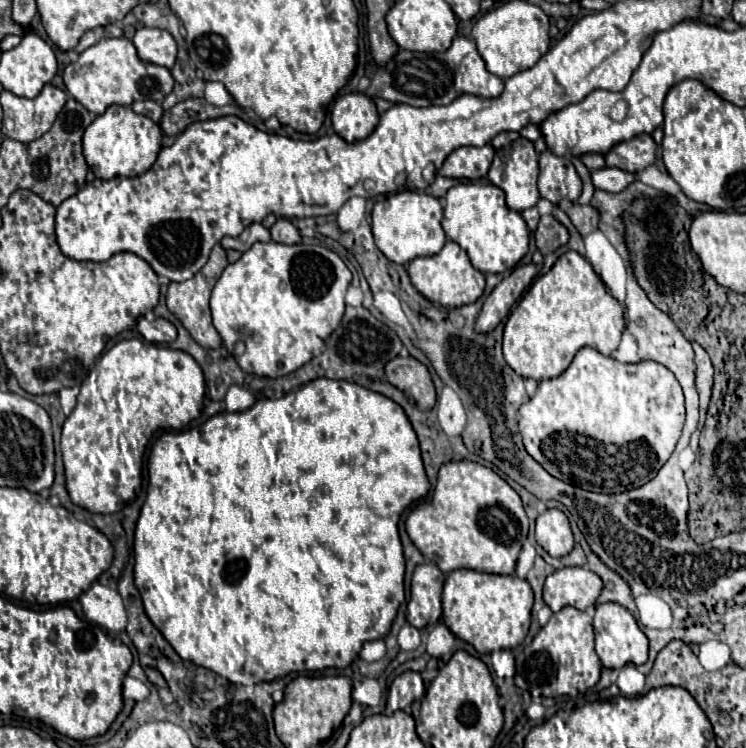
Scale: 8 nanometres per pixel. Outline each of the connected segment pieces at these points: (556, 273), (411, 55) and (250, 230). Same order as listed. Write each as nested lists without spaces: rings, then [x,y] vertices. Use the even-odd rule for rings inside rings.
[[[565,252],[555,266],[539,276],[509,314],[503,330],[505,362],[523,378],[537,382],[563,374],[579,348],[591,346],[609,356],[623,332],[623,308],[605,292],[587,258]]]
[[[455,36],[445,52],[409,52],[399,50],[385,66],[379,66],[367,90],[369,96],[379,96],[389,102],[409,106],[451,104],[463,94],[495,98],[503,92],[503,80],[485,68],[475,42],[465,36]]]
[[[255,222],[255,224],[247,226],[247,228],[241,232],[241,236],[221,240],[221,246],[223,246],[225,250],[233,248],[233,250],[245,252],[245,250],[249,250],[249,248],[251,248],[255,242],[269,242],[269,240],[271,240],[269,230],[267,230],[267,228],[263,228],[263,224]]]

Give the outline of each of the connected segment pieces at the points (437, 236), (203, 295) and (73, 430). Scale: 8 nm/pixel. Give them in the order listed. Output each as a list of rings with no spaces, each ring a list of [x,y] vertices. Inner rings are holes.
[[[401,190],[401,192],[389,194],[379,202],[375,202],[371,216],[373,216],[371,226],[373,226],[375,244],[395,264],[405,266],[415,258],[433,256],[447,242],[447,236],[441,228],[443,208],[439,200],[429,194],[413,192],[413,190]]]
[[[217,244],[211,252],[209,262],[205,264],[205,268],[201,268],[201,272],[197,272],[193,278],[185,280],[185,282],[171,282],[167,288],[167,308],[169,312],[179,318],[179,322],[189,330],[189,334],[197,340],[197,344],[201,344],[203,348],[221,348],[223,340],[219,336],[219,332],[215,330],[213,322],[211,322],[211,310],[209,310],[209,296],[211,290],[215,286],[215,282],[219,280],[221,272],[227,268],[227,254],[225,250]]]
[[[139,338],[121,340],[107,350],[89,372],[77,396],[75,410],[67,416],[61,432],[61,451],[65,464],[67,492],[73,504],[99,514],[119,512],[136,497],[141,486],[141,462],[145,446],[157,428],[185,428],[199,416],[205,396],[205,380],[199,364],[183,350],[157,346]]]

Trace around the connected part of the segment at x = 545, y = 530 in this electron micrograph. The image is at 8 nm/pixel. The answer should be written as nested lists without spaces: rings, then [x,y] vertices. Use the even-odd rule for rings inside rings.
[[[557,508],[545,510],[543,514],[539,514],[535,524],[535,540],[555,558],[569,554],[575,544],[569,518]]]

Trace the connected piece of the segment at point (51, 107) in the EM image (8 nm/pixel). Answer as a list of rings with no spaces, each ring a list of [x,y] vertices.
[[[47,84],[37,98],[19,98],[7,90],[1,92],[3,106],[3,134],[17,142],[29,144],[41,138],[57,114],[61,112],[67,96],[63,90]]]

